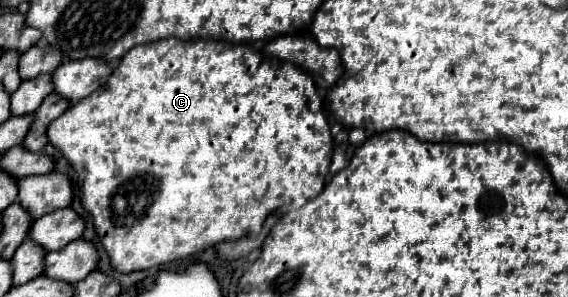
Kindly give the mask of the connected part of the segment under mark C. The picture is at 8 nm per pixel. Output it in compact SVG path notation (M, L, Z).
M165 39L165 43L149 43L129 51L129 55L125 55L113 69L107 83L103 83L89 97L73 103L49 125L47 139L49 145L61 151L75 173L79 173L81 205L91 215L91 223L109 255L113 271L119 273L133 273L171 263L209 249L215 243L235 241L247 233L259 233L269 213L281 205L289 205L295 197L309 201L323 189L333 153L329 121L323 115L323 99L319 97L313 79L309 79L305 71L293 67L291 63L281 63L279 59L265 59L265 55L261 55L261 51L253 49L249 43L241 43L241 47L225 47L225 43L177 43L175 39Z

